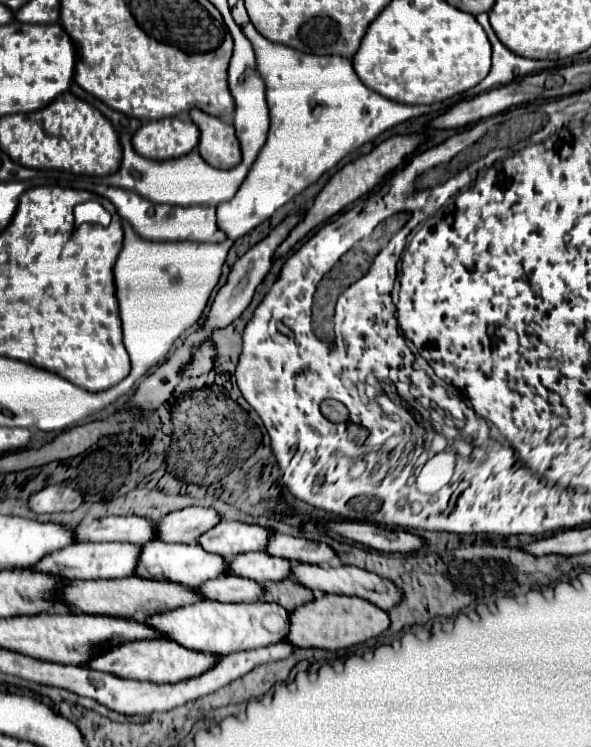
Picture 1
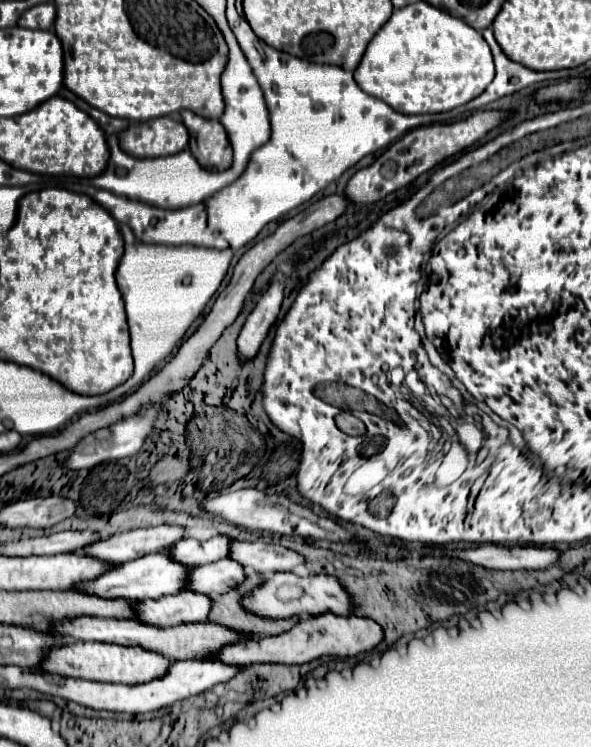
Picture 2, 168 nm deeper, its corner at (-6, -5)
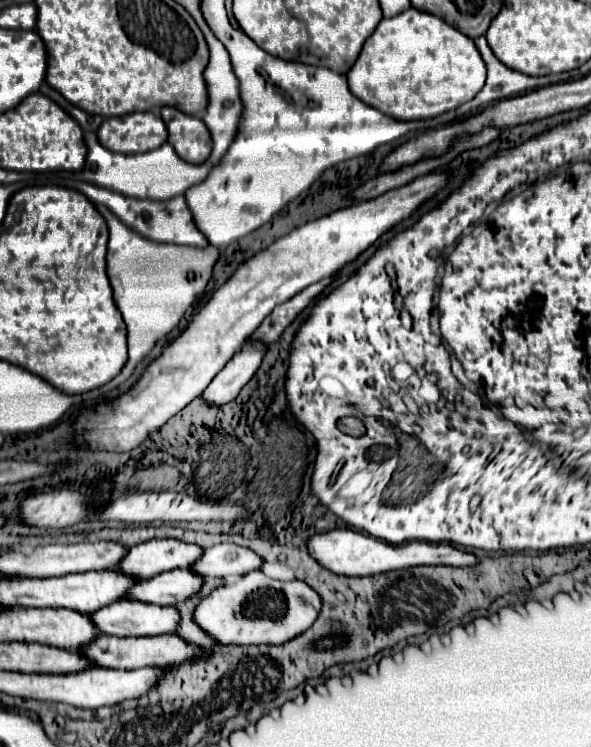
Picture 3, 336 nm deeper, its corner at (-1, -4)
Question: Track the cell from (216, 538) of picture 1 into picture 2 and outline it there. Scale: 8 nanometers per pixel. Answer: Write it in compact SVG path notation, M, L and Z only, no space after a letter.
M218 534L210 540L194 540L194 538L182 538L172 550L170 554L174 556L174 560L186 564L186 566L202 566L202 564L210 564L216 562L220 558L228 558L228 550L230 550L232 538L226 534Z

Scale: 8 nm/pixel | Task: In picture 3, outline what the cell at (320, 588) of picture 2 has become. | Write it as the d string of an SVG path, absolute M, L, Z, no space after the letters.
M261 571L213 589L193 611L193 621L219 645L283 645L307 631L321 611L319 595L303 581L275 581Z

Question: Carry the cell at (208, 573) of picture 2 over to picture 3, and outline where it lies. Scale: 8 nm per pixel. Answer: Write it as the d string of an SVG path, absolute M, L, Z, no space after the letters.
M173 569L173 571L167 571L167 573L159 573L157 577L139 581L139 585L133 585L133 589L129 589L127 597L123 597L123 599L153 603L153 605L175 605L177 601L185 601L187 597L197 593L201 589L201 585L203 585L203 579L197 577L193 571L189 571L189 569Z

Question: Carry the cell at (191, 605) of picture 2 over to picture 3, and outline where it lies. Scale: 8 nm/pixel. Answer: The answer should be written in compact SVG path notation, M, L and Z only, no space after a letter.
M115 601L89 615L95 629L117 637L143 637L173 633L179 625L179 611L175 607L149 605L141 601Z

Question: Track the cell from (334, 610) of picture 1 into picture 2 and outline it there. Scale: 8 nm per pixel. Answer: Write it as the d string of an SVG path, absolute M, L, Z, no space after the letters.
M320 614L320 616L308 616L306 620L300 620L292 630L278 634L278 636L264 636L256 640L238 642L232 646L226 646L220 650L218 660L226 664L254 664L254 662L280 662L280 664L304 664L312 662L320 656L338 656L348 658L356 656L360 652L372 650L378 646L384 638L382 628L366 616L340 616L340 614Z

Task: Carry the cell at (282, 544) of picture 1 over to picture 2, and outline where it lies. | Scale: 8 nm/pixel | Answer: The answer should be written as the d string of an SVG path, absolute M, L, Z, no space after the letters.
M232 542L230 558L240 562L244 568L252 568L265 577L272 577L275 572L290 572L296 566L304 564L304 556L278 546L278 544L264 544L264 542Z

